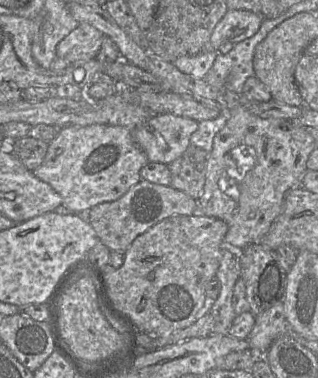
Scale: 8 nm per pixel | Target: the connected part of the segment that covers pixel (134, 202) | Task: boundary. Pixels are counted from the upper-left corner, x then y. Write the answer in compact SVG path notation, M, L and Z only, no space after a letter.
M141 179L119 199L100 203L89 209L89 223L106 247L111 251L124 253L136 237L163 219L174 215L189 216L195 211L198 211L197 200L184 192Z

